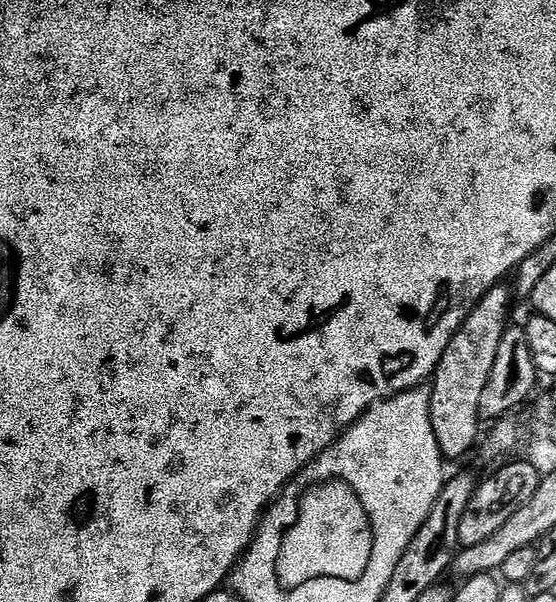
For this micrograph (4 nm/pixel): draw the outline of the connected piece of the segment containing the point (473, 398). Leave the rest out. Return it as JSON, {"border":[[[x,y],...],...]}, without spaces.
{"border":[[[494,285],[475,304],[461,328],[452,336],[429,383],[432,432],[436,432],[436,444],[443,459],[462,457],[473,446],[478,434],[480,392],[492,372],[496,348],[500,348],[500,340],[508,325],[506,313],[510,310],[510,294],[503,286]]]}

